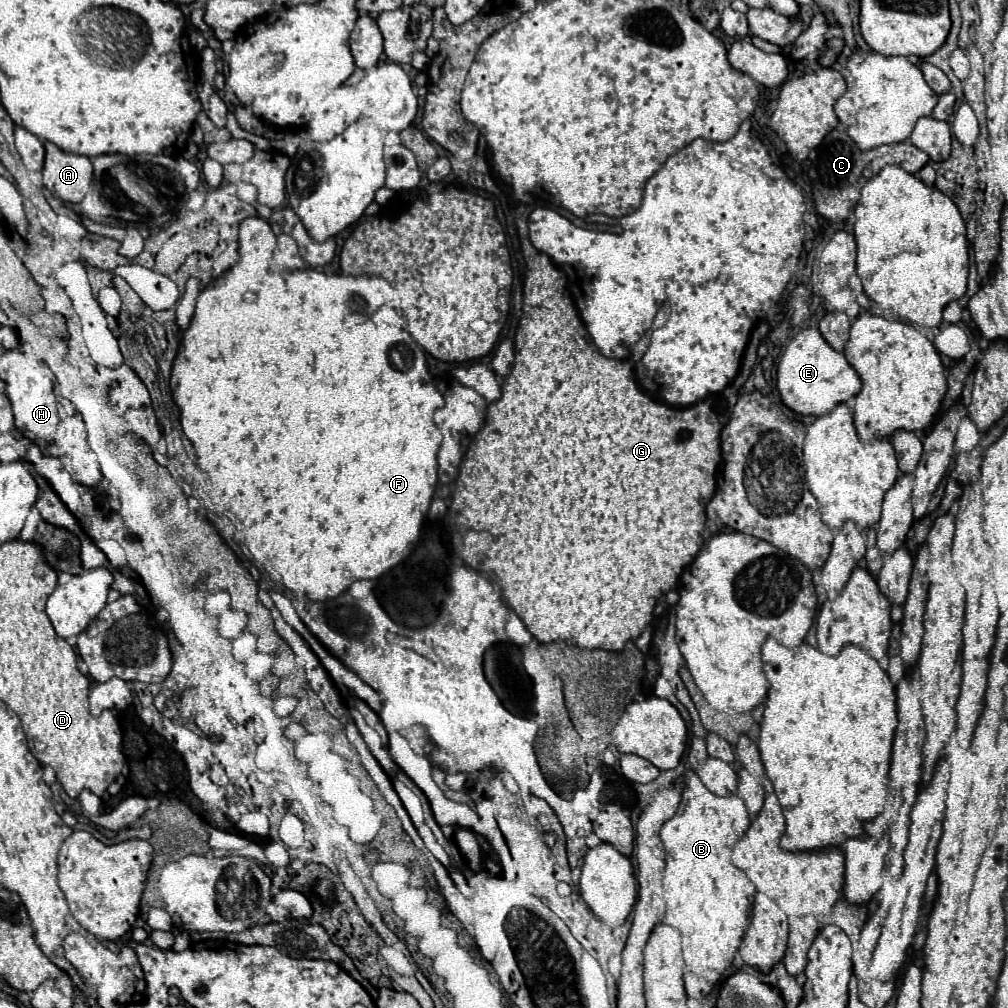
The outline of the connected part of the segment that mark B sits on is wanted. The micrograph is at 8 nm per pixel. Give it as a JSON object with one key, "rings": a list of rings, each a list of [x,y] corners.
{"rings":[[[688,770],[682,804],[660,828],[660,840],[666,848],[666,870],[662,878],[666,900],[664,922],[680,930],[680,950],[686,964],[684,976],[688,972],[696,974],[696,984],[704,990],[704,998],[688,992],[693,1000],[704,1000],[721,979],[748,928],[756,886],[744,870],[738,870],[730,862],[730,854],[750,822],[750,812],[738,794],[718,796],[700,782],[694,770]]]}

